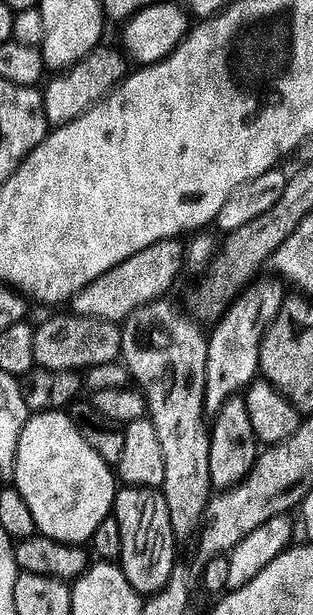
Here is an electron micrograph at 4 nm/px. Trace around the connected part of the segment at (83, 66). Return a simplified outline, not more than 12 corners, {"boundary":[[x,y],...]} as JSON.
{"boundary":[[101,46],[43,85],[43,119],[66,126],[130,75]]}

